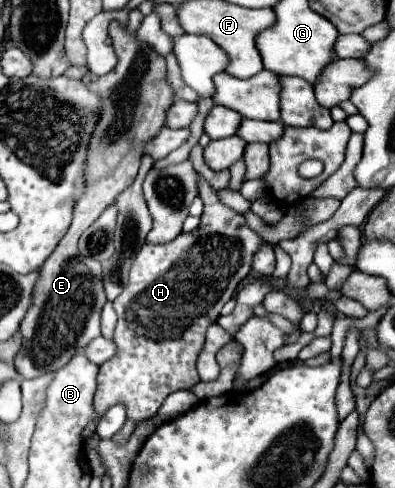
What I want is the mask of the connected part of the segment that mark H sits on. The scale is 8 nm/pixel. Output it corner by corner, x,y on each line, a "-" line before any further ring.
198,177
198,197
204,201
200,225
190,233
178,235
172,243
144,245
130,269
130,285
114,301
114,309
118,313
114,341
118,351
112,359
100,365
98,387
94,395
96,419
82,433
84,449
110,407
124,405
126,417
134,423
142,423
156,415
170,393
178,389
192,389
200,381
196,361
206,341
206,329
220,317
220,309
230,297
234,297
238,283
252,269
252,255
260,247
262,237
246,225
246,219
240,213
224,207
216,189
202,177

